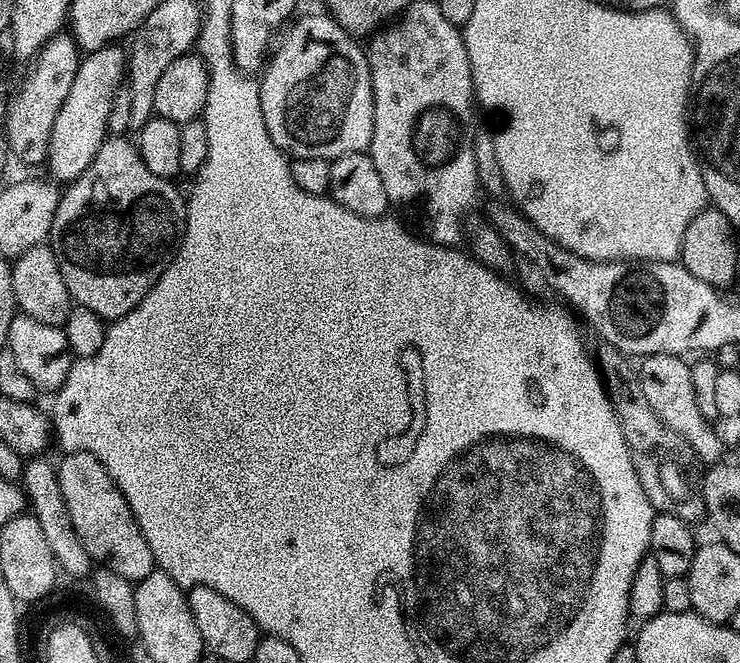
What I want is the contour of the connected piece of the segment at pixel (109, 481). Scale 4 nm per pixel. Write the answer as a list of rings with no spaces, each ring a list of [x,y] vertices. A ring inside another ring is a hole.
[[[69,452],[63,458],[65,460],[62,462],[59,461],[56,470],[58,474],[58,486],[62,486],[62,499],[66,501],[66,510],[70,510],[70,522],[74,522],[74,530],[78,534],[78,538],[82,538],[82,546],[86,546],[86,550],[92,555],[92,559],[97,565],[114,570],[114,574],[122,574],[122,578],[133,582],[138,582],[142,578],[146,578],[146,574],[150,574],[156,568],[156,560],[150,554],[150,546],[146,546],[146,538],[142,538],[142,530],[138,526],[138,522],[134,518],[134,514],[130,510],[126,498],[122,494],[122,490],[118,490],[114,478],[110,478],[106,466],[102,466],[102,462],[98,462],[98,458],[94,458],[94,454],[90,454],[89,452]]]

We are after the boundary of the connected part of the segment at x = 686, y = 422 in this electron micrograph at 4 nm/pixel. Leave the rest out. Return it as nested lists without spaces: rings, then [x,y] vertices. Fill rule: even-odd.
[[[670,354],[645,356],[638,364],[638,392],[650,402],[654,414],[674,430],[696,452],[696,457],[705,465],[711,466],[721,459],[724,452],[724,440],[716,433],[716,424],[708,420],[698,408],[698,398],[694,396],[692,370],[687,359]]]

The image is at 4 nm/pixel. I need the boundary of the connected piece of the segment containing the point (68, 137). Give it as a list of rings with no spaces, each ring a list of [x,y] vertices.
[[[120,46],[99,48],[81,59],[78,74],[74,74],[74,86],[70,86],[70,94],[66,94],[66,102],[62,102],[62,110],[58,110],[58,118],[54,118],[54,130],[50,134],[46,168],[52,171],[53,181],[77,180],[94,162],[94,154],[98,154],[109,135],[112,99],[124,83],[124,52]]]

